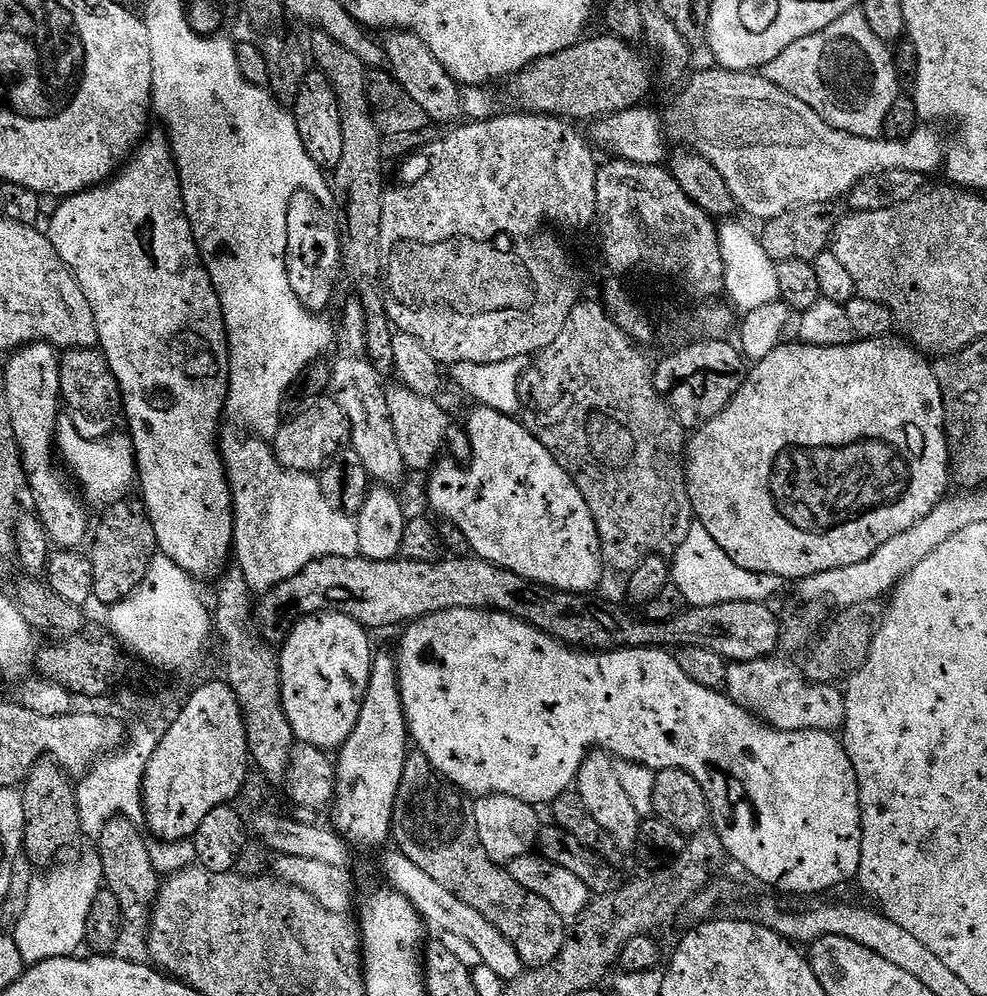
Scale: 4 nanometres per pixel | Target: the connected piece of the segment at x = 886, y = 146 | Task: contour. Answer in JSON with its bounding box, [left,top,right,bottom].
[676,66,937,222]

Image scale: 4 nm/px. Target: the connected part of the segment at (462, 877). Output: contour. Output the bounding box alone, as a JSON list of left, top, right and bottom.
[391,751,565,969]

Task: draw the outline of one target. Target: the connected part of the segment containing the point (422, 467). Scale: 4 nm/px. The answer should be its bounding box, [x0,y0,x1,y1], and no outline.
[384,382,470,474]

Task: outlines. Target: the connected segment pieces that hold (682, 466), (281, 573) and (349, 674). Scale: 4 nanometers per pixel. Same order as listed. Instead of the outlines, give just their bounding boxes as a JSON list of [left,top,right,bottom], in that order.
[[519,298,694,574],[219,430,358,594],[279,610,374,750]]

